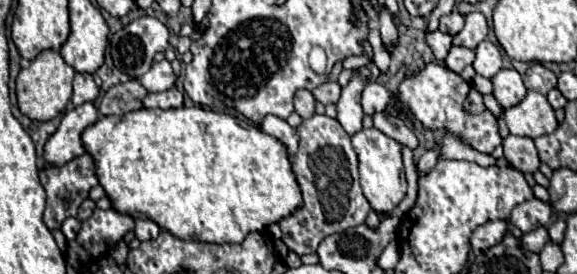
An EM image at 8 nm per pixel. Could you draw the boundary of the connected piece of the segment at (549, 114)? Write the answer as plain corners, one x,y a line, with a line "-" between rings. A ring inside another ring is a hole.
529,90
517,106
507,108
503,116
509,132
515,136
537,138
543,134
551,134
557,128
555,110
551,108
549,100
533,90

